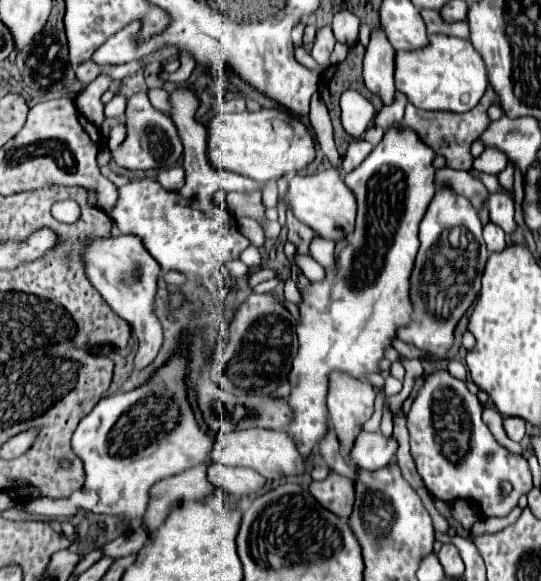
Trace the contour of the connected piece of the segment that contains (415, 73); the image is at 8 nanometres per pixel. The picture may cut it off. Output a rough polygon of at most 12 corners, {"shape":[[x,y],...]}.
{"shape":[[467,39],[397,51],[395,87],[425,111],[465,113],[489,85]]}

